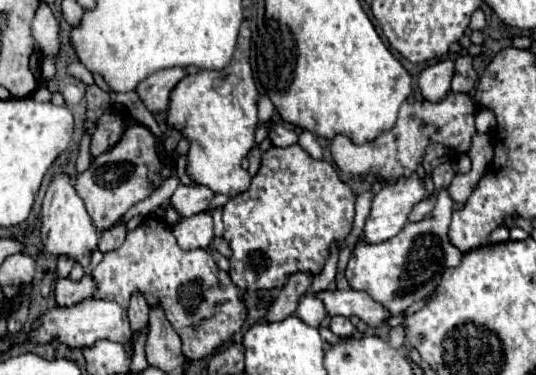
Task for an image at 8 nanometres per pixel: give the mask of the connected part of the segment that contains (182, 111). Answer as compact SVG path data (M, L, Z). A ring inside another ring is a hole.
M243 27L235 57L231 57L231 65L227 65L227 69L205 69L195 75L187 75L171 93L167 123L175 129L181 129L181 133L191 141L191 149L187 153L187 175L193 183L231 197L243 193L249 187L251 177L241 167L241 163L255 147L253 137L255 127L259 125L257 99L259 93L255 89L249 65L247 27Z

